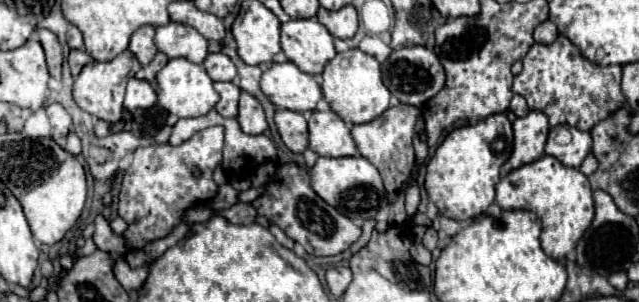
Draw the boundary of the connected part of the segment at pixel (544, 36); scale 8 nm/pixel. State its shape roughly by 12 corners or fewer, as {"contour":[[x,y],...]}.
{"contour":[[545,21],[535,29],[537,43],[553,43],[557,39],[557,27]]}

